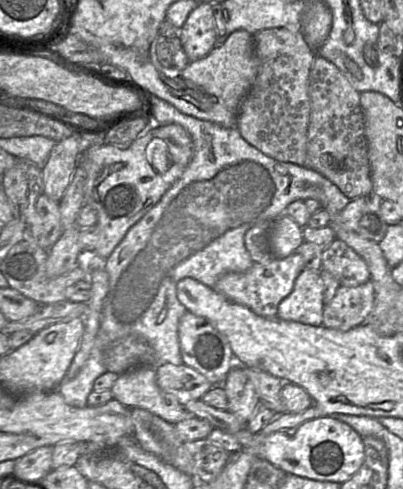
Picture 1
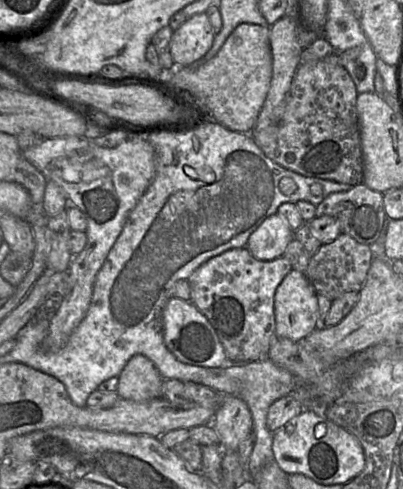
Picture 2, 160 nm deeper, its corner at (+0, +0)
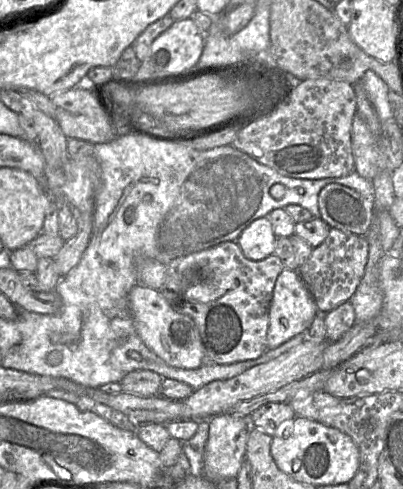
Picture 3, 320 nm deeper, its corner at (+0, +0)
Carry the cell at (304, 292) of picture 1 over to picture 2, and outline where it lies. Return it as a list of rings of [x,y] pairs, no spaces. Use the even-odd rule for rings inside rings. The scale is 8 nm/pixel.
[[[292,269],[274,297],[275,336],[300,342],[318,325],[317,292],[306,275]]]

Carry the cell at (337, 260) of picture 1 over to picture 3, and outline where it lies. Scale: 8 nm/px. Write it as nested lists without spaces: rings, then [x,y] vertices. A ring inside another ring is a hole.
[[[330,228],[326,239],[313,251],[298,273],[309,289],[320,313],[327,313],[349,301],[364,275],[368,261],[369,242],[364,236]]]

